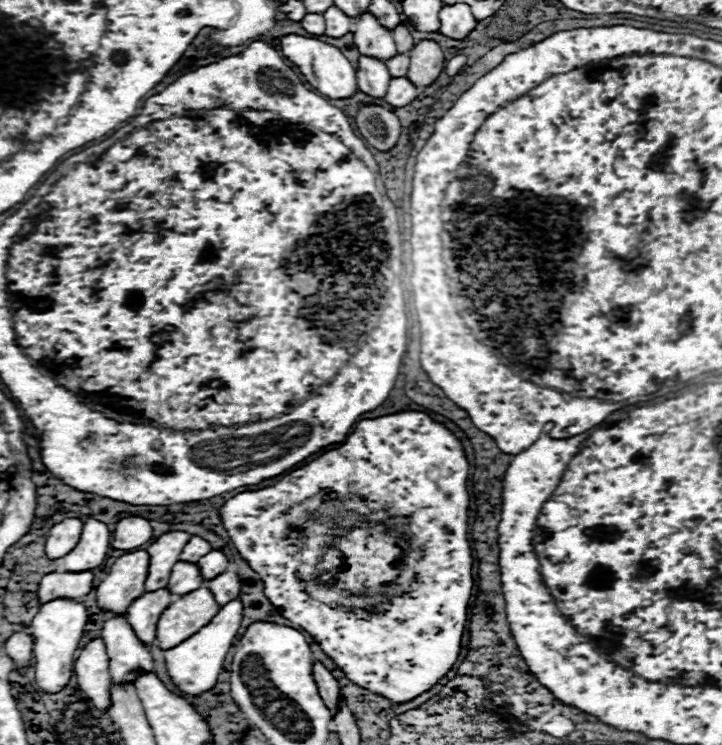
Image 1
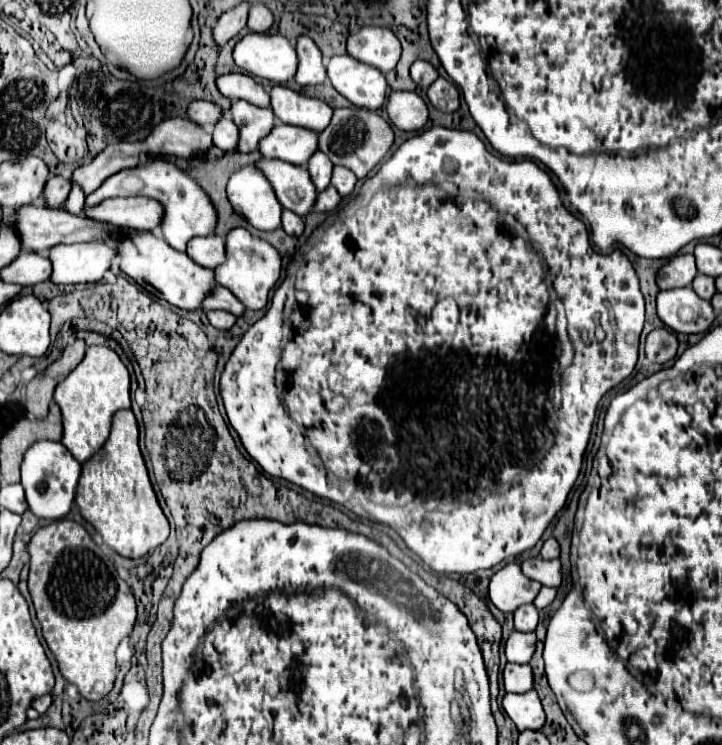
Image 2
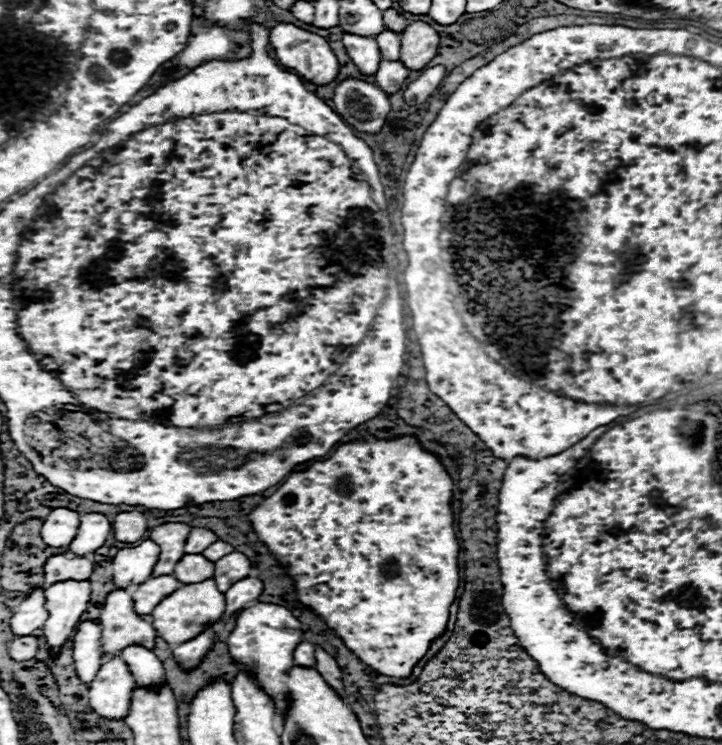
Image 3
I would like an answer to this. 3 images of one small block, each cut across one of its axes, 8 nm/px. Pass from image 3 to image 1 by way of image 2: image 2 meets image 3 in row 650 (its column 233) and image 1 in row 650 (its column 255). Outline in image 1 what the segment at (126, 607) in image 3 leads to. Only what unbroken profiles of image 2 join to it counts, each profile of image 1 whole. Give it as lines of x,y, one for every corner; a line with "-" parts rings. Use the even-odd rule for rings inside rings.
112,614
104,622
100,636
106,646
114,682
122,682
118,676
132,676
136,670
152,670
150,648
138,640
126,616

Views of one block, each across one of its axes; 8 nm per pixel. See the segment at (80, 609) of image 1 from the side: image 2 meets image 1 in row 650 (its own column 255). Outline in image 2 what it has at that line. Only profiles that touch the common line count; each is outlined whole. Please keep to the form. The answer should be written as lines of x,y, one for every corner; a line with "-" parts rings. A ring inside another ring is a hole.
246,34
234,46
234,62
244,72
278,84
292,80
298,68
296,48
282,34

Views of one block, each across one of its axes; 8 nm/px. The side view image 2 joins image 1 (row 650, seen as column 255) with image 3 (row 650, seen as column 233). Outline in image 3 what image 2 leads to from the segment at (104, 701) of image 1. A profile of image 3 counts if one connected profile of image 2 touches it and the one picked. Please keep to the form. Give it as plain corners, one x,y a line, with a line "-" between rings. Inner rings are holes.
84,620
76,626
76,634
72,638
74,642
74,662
76,672
82,682
90,684
94,674
98,672
102,664
102,652
100,652
100,624
92,620

